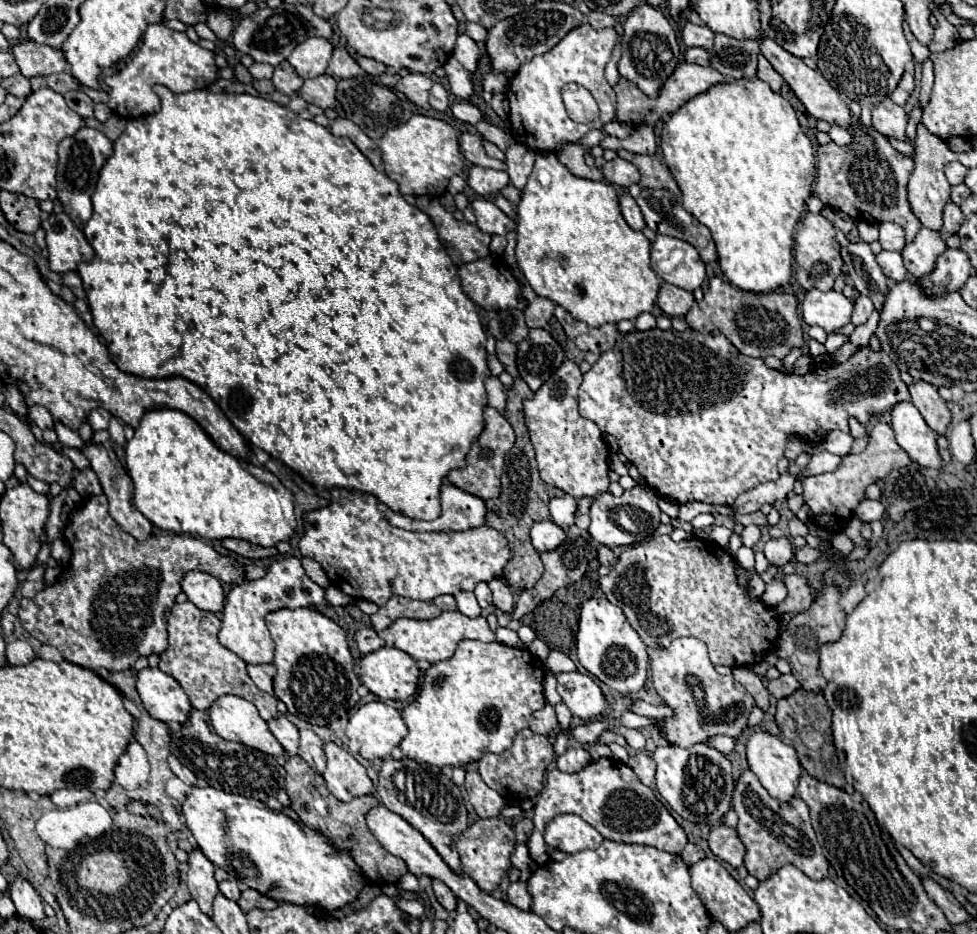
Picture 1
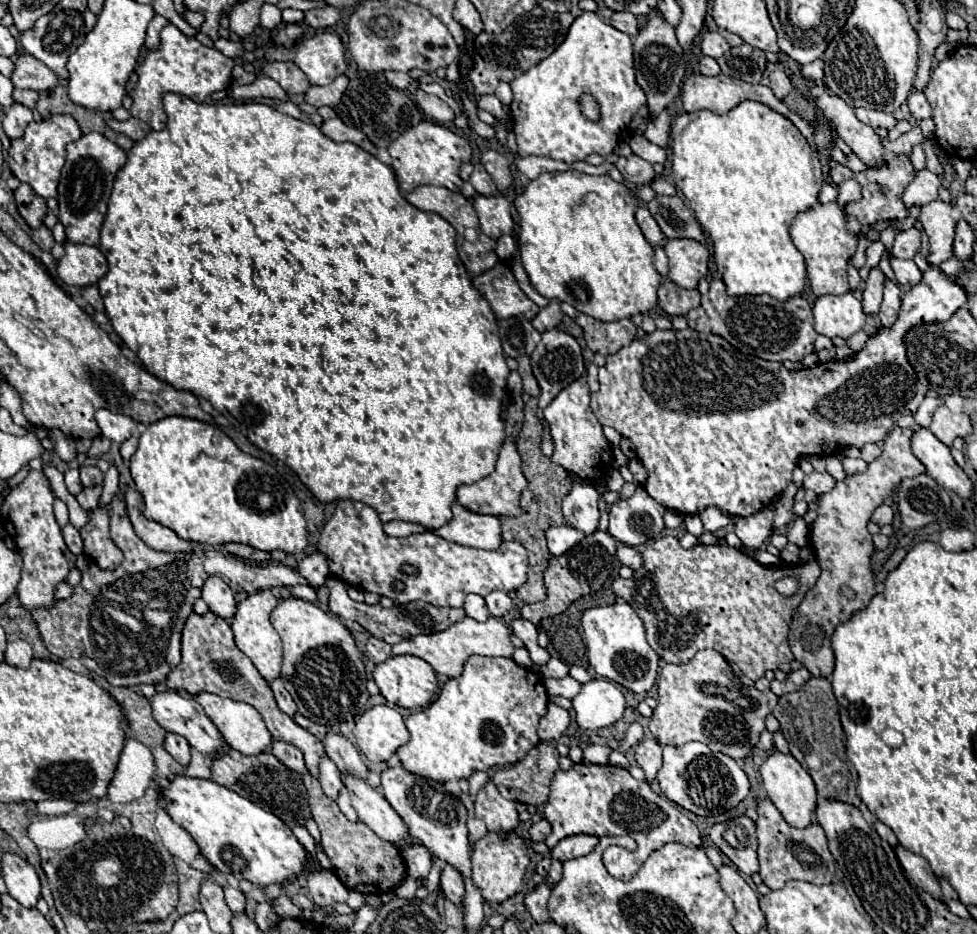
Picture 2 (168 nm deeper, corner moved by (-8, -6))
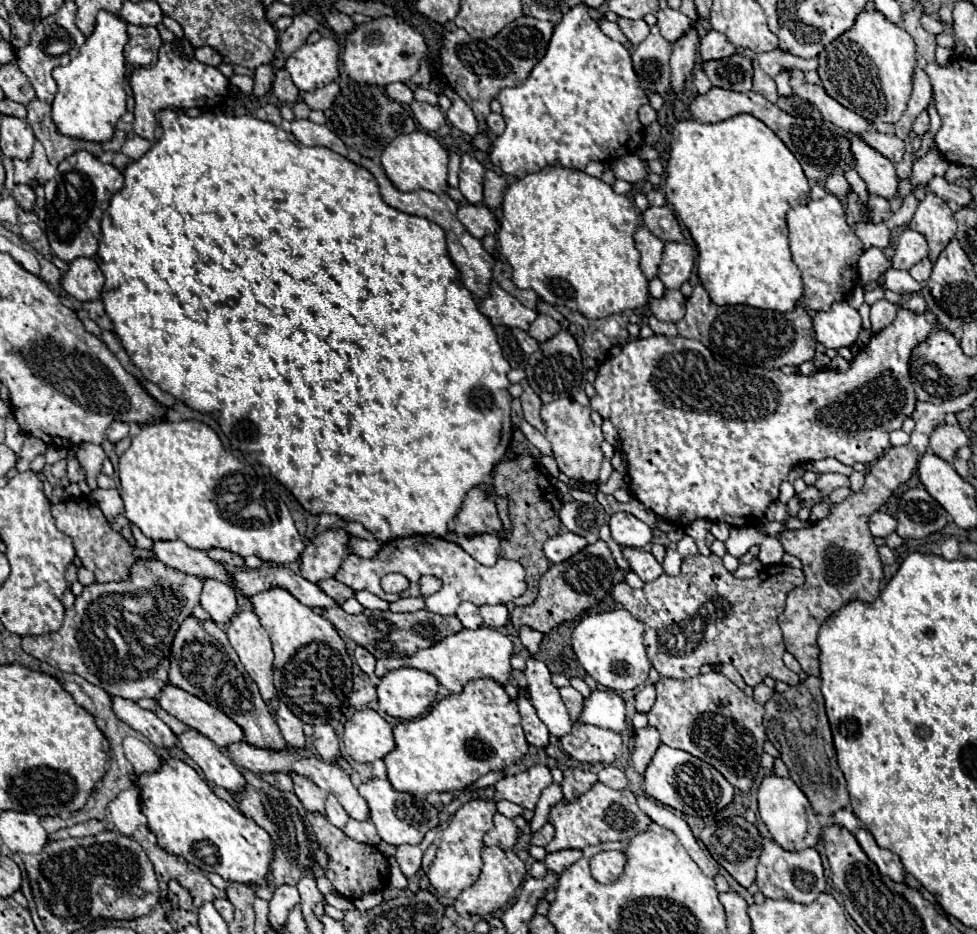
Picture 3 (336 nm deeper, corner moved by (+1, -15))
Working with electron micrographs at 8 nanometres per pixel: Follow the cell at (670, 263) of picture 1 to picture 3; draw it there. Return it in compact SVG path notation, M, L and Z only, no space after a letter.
M666 242L662 262L658 268L658 278L666 288L680 288L694 268L694 250L682 242Z

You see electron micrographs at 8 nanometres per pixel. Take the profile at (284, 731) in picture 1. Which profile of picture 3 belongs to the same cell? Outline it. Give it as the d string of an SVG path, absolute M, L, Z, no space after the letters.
M276 772L276 774L264 774L262 780L266 780L268 784L272 784L276 790L292 790L292 778L288 774Z

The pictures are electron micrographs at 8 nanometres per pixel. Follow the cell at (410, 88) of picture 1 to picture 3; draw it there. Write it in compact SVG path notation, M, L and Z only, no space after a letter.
M412 102L410 104L412 114L416 116L418 124L426 130L426 132L436 132L440 126L446 124L446 116L442 114L442 110L438 106L430 106L426 102Z

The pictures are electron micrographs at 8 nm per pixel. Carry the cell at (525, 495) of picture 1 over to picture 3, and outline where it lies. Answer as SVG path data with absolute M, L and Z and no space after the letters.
M520 456L518 460L504 460L494 470L494 490L500 496L508 498L510 520L512 520L512 534L502 538L500 534L500 556L508 560L516 560L526 568L526 584L528 592L514 600L516 606L530 606L538 596L538 580L550 568L550 560L544 556L542 546L548 538L560 532L560 518L558 510L562 508L556 490L548 482L548 478L538 470L532 456Z

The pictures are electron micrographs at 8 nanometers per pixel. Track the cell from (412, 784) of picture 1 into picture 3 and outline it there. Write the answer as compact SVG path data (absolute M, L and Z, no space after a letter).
M372 778L364 784L358 786L358 792L360 796L368 802L368 808L370 808L370 820L372 824L376 826L380 838L388 844L394 844L394 846L400 846L400 844L418 844L424 834L438 826L438 810L428 804L428 800L424 796L412 796L412 794L406 794L406 792L396 792L388 780L378 780L378 778Z

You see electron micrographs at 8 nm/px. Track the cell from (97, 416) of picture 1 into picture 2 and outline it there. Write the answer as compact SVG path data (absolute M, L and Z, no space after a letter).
M99 409L95 415L101 435L111 439L113 443L123 443L127 437L131 437L131 431L135 429L135 421L121 413L111 413L109 409Z

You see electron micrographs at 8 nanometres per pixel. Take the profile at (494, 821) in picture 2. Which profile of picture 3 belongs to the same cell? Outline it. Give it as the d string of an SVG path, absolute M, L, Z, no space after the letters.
M500 812L494 814L494 828L484 834L484 844L486 846L500 846L504 850L512 850L518 842L518 828L516 824L502 816Z

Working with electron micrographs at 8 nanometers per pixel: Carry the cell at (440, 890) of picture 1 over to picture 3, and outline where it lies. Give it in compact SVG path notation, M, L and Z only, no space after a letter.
M480 798L466 802L456 810L454 820L442 832L440 846L436 850L436 858L432 860L430 870L428 870L428 878L430 878L432 886L436 888L438 896L454 900L464 888L472 886L478 880L480 870L482 870L482 858L480 858L480 852L484 848L482 836L492 828L494 812L496 812L496 802L480 800Z

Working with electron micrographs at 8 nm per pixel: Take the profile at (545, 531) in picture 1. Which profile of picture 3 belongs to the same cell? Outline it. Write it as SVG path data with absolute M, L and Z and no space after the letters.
M564 532L564 534L558 534L558 536L550 538L544 544L544 554L546 554L546 558L550 562L556 564L556 562L568 560L576 552L580 552L586 544L588 544L588 540L584 536L578 536L578 534L572 534L572 532Z

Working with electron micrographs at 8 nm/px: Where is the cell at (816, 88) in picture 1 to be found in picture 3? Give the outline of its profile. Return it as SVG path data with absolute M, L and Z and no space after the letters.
M852 136L852 154L856 158L856 172L866 182L870 194L884 196L886 200L892 200L898 196L898 176L894 164L880 156L876 150L868 148L858 136Z

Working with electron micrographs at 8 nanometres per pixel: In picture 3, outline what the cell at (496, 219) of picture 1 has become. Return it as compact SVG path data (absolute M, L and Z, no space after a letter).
M464 204L464 206L460 206L458 208L458 220L476 238L496 234L496 230L498 230L498 222L496 222L492 210L484 204Z

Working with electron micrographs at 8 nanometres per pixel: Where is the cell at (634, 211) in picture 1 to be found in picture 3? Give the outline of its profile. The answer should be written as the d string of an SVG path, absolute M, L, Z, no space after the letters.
M640 226L636 236L636 248L638 252L642 254L642 260L640 260L640 266L642 266L642 272L646 274L648 280L656 278L658 274L658 264L662 260L662 250L664 250L664 242L660 238L656 238L648 228Z

